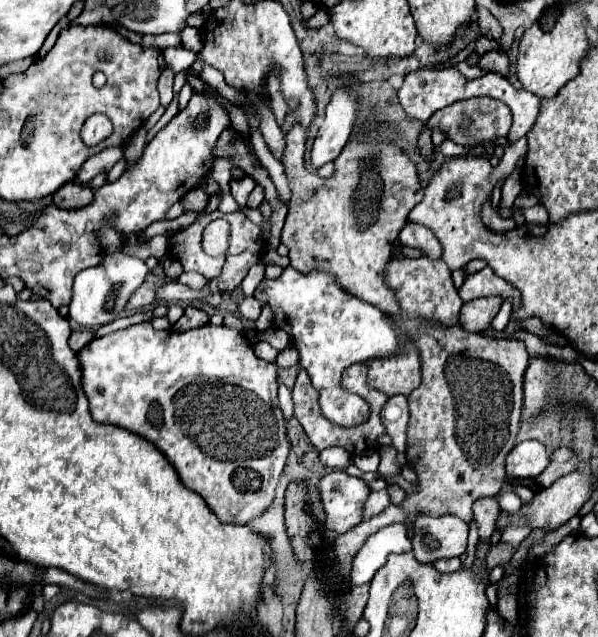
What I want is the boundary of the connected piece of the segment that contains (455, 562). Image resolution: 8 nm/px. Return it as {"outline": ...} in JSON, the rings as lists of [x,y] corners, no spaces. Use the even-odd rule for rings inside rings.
{"outline":[[[453,557],[453,559],[439,559],[433,565],[439,573],[453,573],[453,571],[459,571],[461,561],[459,561],[459,557]]]}

